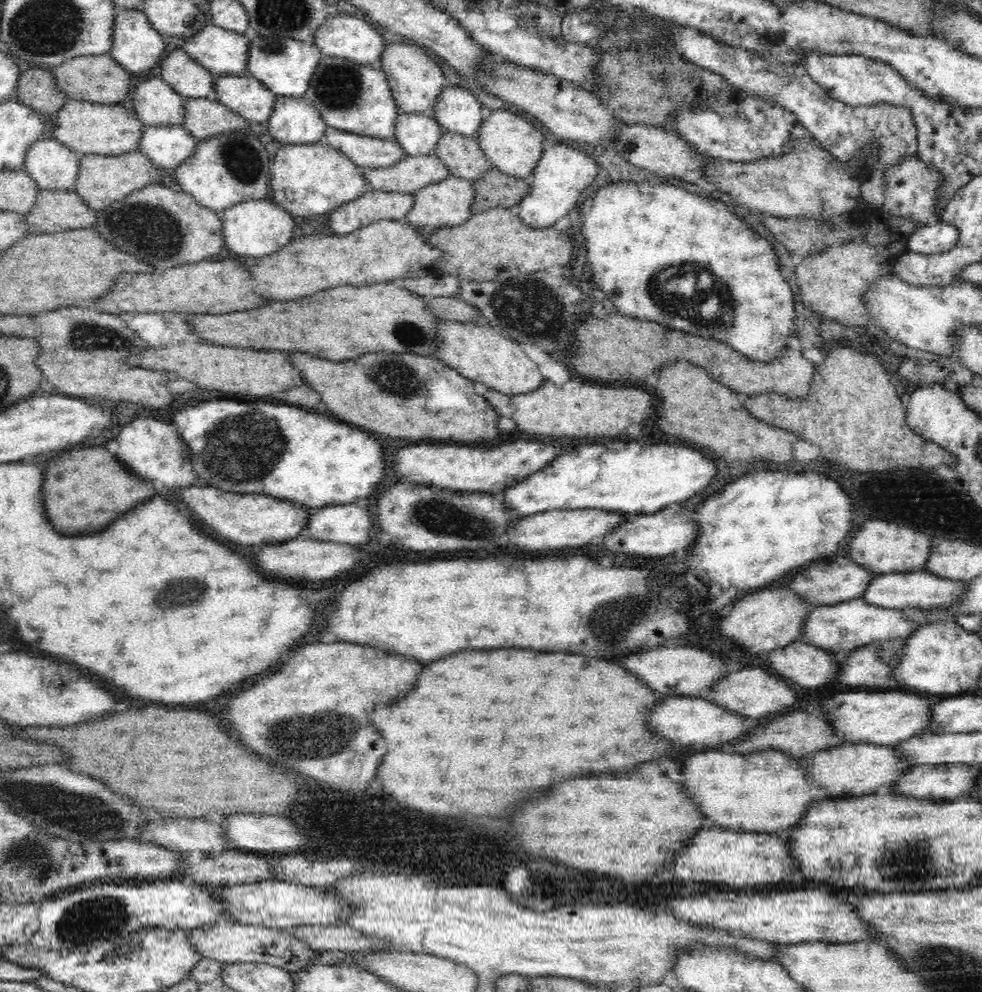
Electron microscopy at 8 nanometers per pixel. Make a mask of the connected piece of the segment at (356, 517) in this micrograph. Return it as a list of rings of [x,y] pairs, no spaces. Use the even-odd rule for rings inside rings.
[[[360,504],[328,505],[312,510],[308,524],[300,537],[304,539],[321,539],[322,542],[350,543],[360,545],[368,542],[372,536],[372,514],[370,508],[360,508]]]

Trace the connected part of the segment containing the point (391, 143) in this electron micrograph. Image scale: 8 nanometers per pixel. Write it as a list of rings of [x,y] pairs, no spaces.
[[[327,127],[324,142],[338,149],[362,170],[389,167],[407,156],[395,139],[346,133],[332,127]]]

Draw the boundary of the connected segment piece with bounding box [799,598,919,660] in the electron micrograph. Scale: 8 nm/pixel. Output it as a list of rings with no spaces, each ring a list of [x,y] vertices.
[[[852,599],[833,605],[815,605],[804,624],[804,633],[799,640],[822,650],[836,654],[840,660],[853,649],[874,641],[889,641],[906,638],[916,632],[918,624],[899,609],[872,606],[860,599]]]

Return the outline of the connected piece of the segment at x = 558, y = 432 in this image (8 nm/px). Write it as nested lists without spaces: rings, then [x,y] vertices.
[[[546,379],[538,390],[528,394],[505,395],[481,389],[486,400],[500,417],[516,421],[518,428],[538,436],[558,438],[602,438],[626,434],[628,426],[642,424],[654,414],[654,400],[648,392],[636,388],[606,388],[570,380],[561,387]]]

